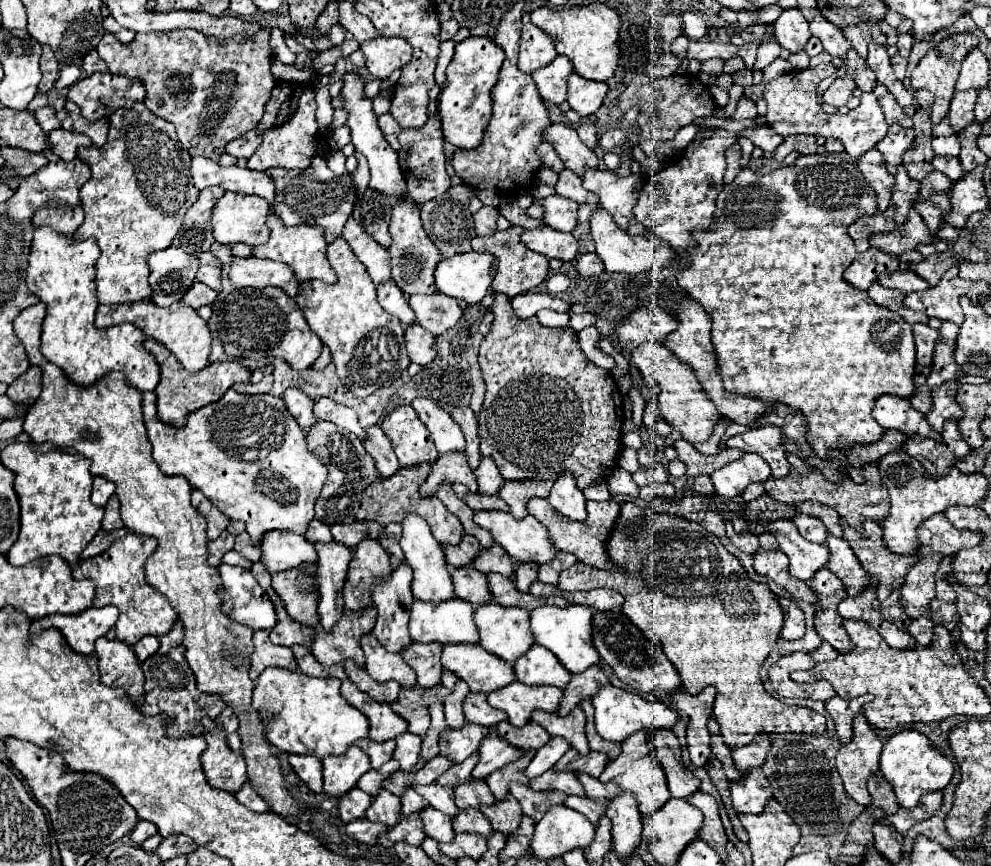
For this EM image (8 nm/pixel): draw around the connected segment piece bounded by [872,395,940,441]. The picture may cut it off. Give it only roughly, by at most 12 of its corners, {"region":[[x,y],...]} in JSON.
{"region":[[880,395],[872,417],[906,435],[940,435],[908,399]]}

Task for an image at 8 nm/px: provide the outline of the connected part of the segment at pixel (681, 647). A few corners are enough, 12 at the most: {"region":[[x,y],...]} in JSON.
{"region":[[628,501],[564,591],[610,587],[728,747],[822,733],[764,691],[782,611],[718,537]]}

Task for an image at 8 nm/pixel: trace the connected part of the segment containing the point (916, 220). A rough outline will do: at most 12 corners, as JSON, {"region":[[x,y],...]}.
{"region":[[912,207],[904,225],[872,233],[870,245],[900,255],[932,243],[920,213]]}

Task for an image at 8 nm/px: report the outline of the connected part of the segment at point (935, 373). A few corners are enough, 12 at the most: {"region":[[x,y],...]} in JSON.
{"region":[[944,321],[935,346],[928,387],[962,375],[954,365],[958,327]]}

